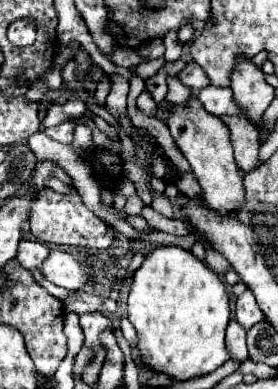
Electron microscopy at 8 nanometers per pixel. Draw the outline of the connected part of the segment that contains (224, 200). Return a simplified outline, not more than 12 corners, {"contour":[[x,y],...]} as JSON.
{"contour":[[194,95],[168,127],[200,183],[204,205],[246,203],[228,127]]}

